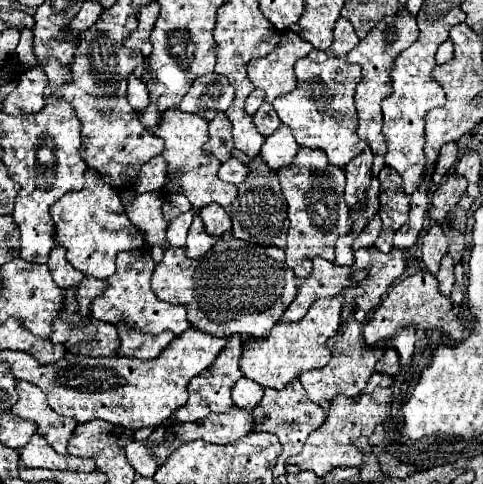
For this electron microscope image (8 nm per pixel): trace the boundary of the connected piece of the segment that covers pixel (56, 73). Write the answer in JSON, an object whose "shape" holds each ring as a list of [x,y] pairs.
{"shape":[[[46,60],[44,66],[42,66],[42,70],[44,70],[46,76],[48,76],[49,83],[44,89],[44,96],[47,99],[51,98],[52,92],[54,92],[56,88],[72,80],[72,70],[70,70],[70,66],[60,64],[58,60]]]}

